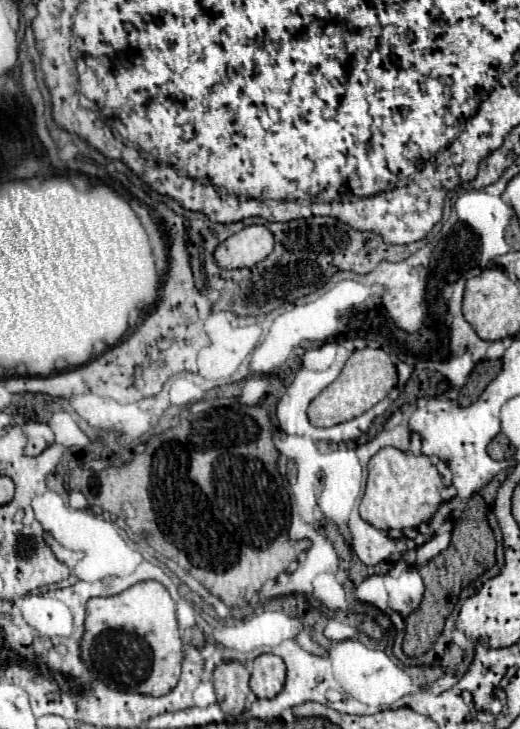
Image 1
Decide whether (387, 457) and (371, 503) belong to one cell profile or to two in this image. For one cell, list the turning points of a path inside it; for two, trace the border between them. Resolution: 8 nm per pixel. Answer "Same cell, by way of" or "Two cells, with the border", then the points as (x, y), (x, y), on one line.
Same cell, by way of (385, 469), (375, 495)

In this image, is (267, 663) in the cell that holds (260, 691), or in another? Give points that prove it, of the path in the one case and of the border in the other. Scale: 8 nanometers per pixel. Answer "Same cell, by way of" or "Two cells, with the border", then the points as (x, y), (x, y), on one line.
Same cell, by way of (257, 673)

